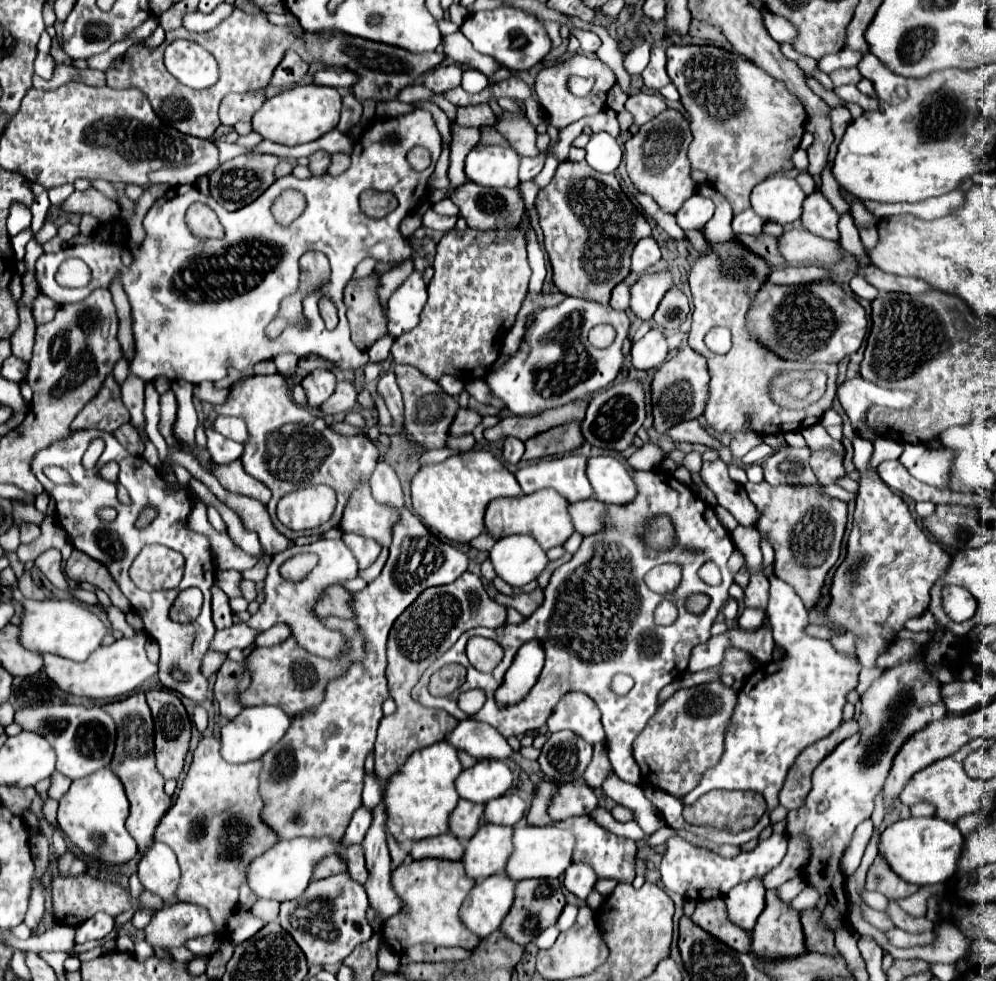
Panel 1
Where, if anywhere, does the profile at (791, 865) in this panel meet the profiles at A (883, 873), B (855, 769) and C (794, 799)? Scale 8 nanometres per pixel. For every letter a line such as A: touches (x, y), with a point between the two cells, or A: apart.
A: apart
B: touches (808, 846)
C: apart

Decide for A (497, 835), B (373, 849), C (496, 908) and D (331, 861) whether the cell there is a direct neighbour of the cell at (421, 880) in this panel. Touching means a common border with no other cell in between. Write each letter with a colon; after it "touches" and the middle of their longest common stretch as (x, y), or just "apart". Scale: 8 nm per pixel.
A: touches (465, 872)
B: touches (397, 899)
C: touches (460, 917)
D: apart

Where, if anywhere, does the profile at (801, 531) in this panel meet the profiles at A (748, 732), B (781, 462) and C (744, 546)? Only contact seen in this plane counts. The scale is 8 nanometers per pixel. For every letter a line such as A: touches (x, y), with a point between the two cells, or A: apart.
A: touches (793, 589)
B: touches (788, 483)
C: touches (758, 532)

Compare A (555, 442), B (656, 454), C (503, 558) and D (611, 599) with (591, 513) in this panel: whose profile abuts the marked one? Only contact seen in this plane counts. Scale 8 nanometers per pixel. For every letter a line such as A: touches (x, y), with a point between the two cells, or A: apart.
A: apart
B: apart
C: apart
D: touches (601, 526)

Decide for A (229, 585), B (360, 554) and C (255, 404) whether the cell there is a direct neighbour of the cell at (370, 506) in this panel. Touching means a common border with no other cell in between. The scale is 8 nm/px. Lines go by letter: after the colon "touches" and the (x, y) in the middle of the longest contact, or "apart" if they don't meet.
A: apart
B: touches (365, 537)
C: touches (348, 501)

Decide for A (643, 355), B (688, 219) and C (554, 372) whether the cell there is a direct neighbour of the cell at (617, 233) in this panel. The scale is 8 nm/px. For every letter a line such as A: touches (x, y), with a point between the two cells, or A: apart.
A: apart
B: apart
C: touches (587, 300)

